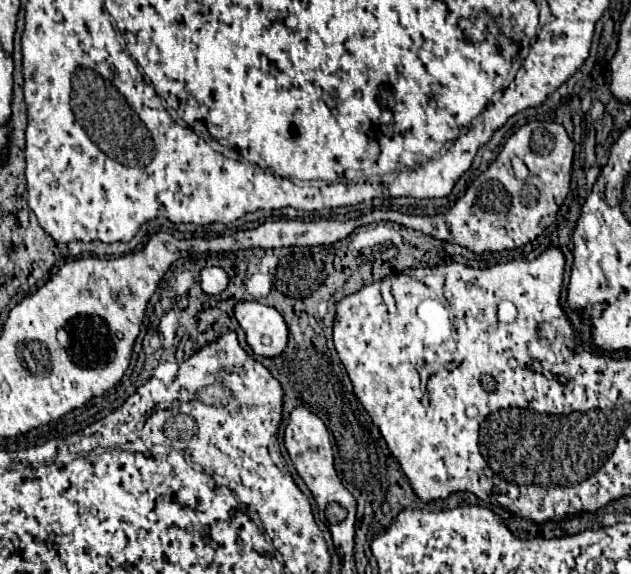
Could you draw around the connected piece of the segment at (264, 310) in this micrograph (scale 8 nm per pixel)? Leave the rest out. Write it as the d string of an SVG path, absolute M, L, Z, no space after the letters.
M252 300L240 302L234 312L256 354L276 358L284 352L288 344L288 328L276 308Z

